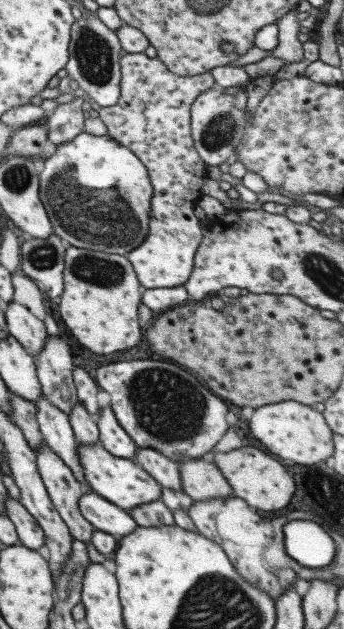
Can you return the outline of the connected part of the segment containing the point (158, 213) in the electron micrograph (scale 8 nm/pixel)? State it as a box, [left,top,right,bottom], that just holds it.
[91,53,215,289]

